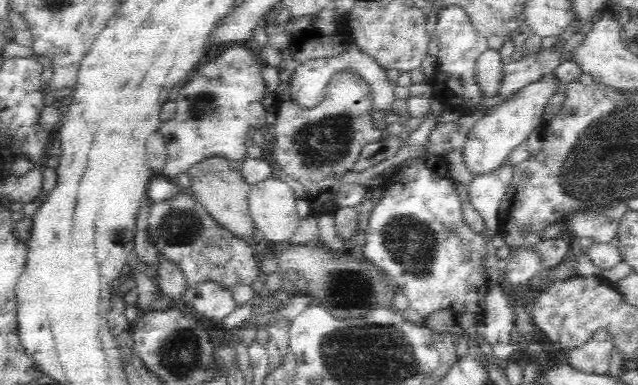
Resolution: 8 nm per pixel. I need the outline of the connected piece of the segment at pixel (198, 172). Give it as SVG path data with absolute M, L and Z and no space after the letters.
M209 156L208 159L201 160L186 172L191 179L188 193L220 225L220 228L233 232L239 239L252 242L254 247L257 247L262 241L249 214L247 197L250 185L245 183L241 176L241 165L241 162L231 161L222 156Z

